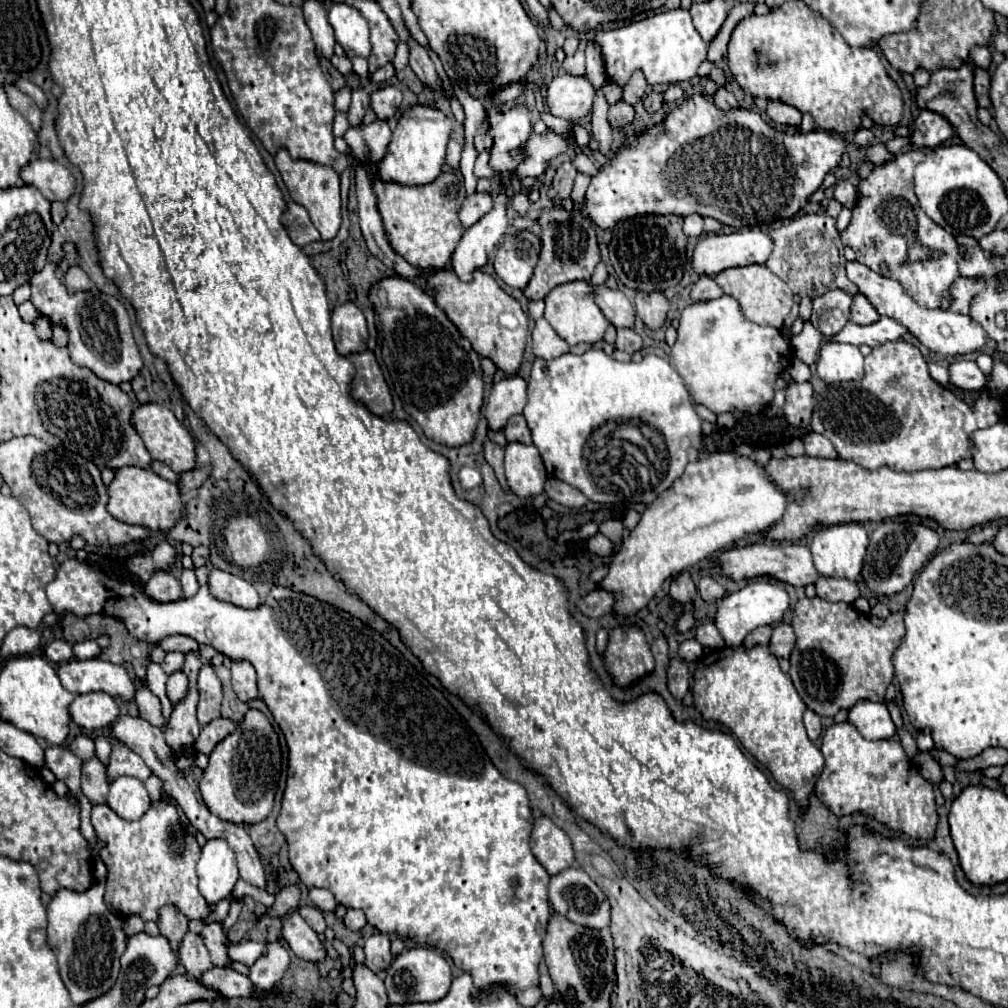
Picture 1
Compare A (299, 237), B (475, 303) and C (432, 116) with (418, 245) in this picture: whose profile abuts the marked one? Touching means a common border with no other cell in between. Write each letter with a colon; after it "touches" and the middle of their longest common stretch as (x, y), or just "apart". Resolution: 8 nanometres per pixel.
A: apart
B: touches (440, 268)
C: touches (408, 184)

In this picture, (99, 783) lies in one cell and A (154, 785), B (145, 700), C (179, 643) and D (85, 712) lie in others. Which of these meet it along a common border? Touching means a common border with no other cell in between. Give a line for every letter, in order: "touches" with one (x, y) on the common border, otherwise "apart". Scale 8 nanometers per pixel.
A: apart
B: apart
C: apart
D: apart

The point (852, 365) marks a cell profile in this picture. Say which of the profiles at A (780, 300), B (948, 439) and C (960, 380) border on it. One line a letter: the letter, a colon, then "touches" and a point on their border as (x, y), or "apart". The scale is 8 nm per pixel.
A: apart
B: touches (850, 380)
C: apart

